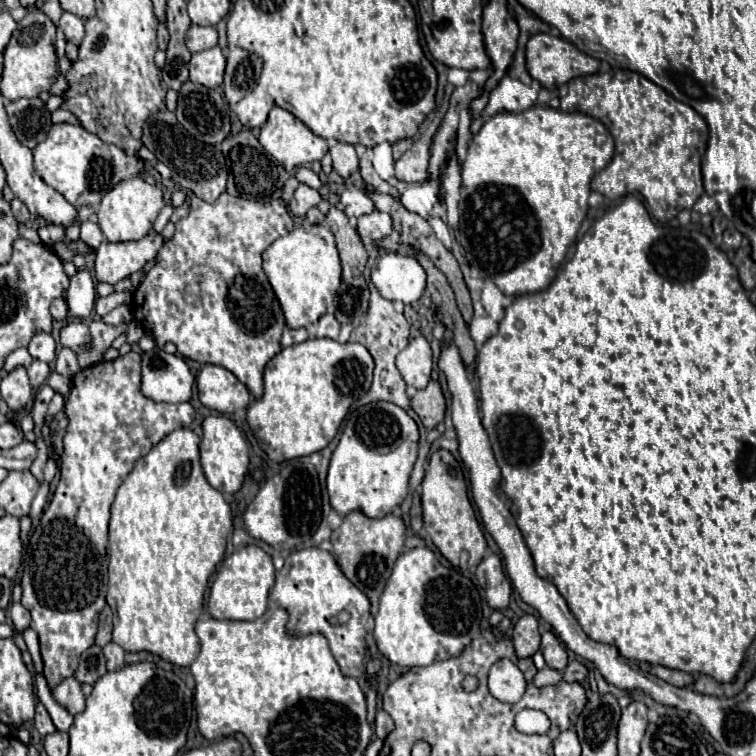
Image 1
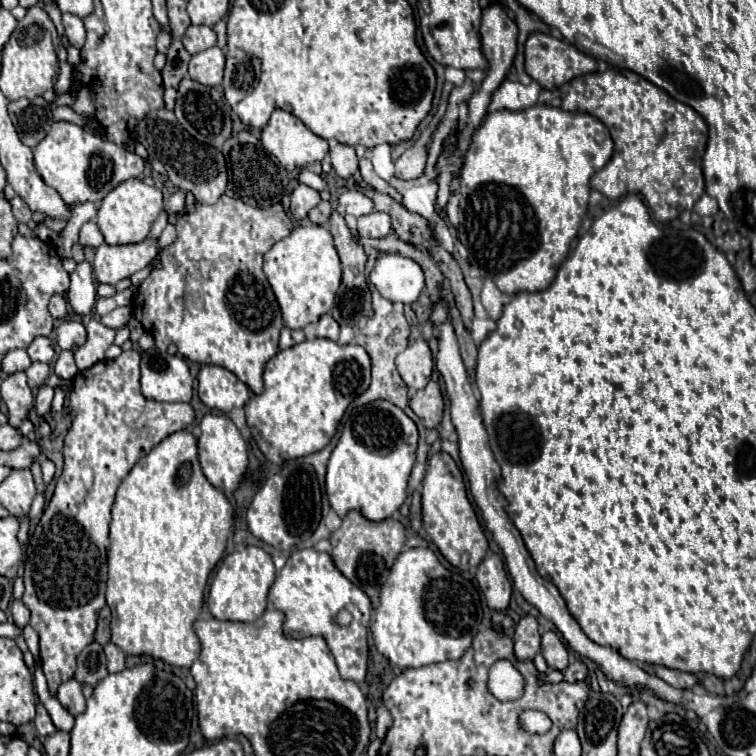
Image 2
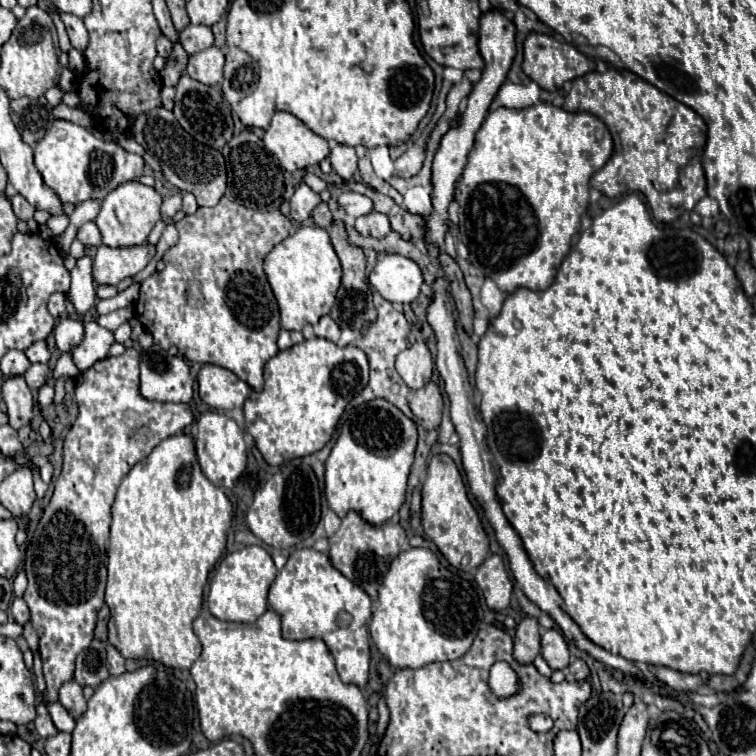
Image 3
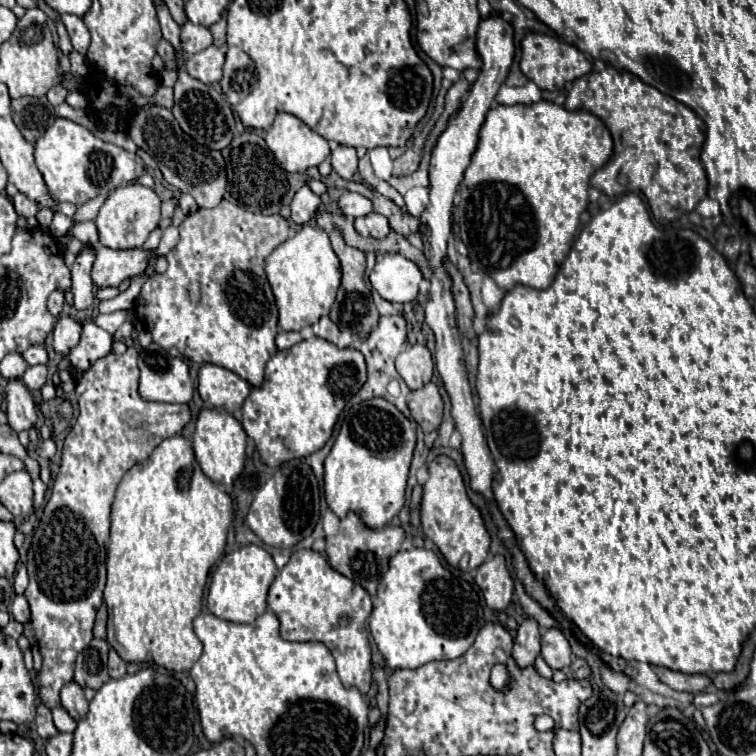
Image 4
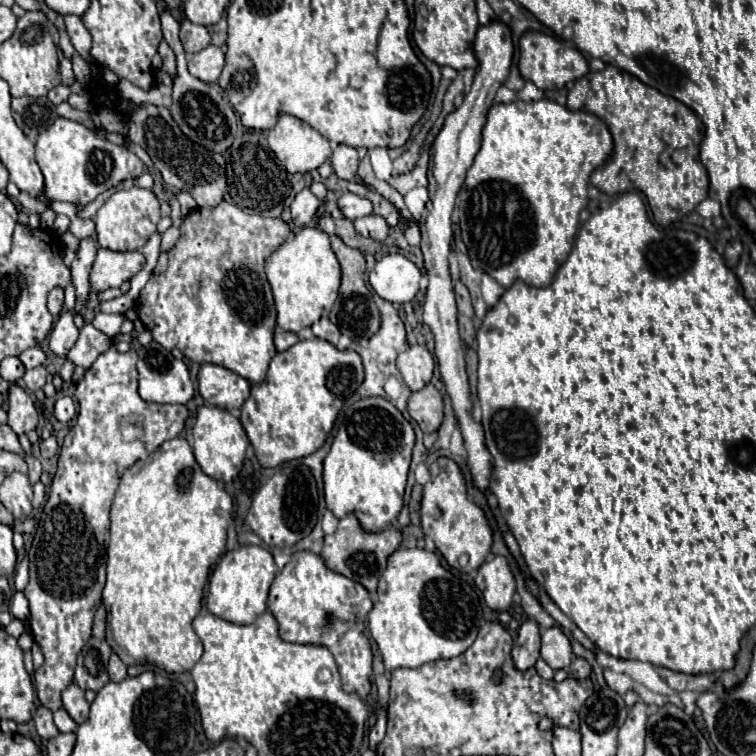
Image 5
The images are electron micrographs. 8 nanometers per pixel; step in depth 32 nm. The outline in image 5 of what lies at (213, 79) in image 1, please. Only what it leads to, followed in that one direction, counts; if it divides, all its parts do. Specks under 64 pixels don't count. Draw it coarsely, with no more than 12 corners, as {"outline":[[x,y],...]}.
{"outline":[[214,44],[192,54],[188,72],[206,84],[224,68],[224,52]]}

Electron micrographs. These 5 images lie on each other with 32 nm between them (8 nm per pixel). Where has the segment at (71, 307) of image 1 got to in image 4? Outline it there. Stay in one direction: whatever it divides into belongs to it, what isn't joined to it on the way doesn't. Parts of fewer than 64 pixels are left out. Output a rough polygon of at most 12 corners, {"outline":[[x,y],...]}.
{"outline":[[90,246],[72,266],[72,296],[76,310],[94,304],[90,278],[94,254]]}

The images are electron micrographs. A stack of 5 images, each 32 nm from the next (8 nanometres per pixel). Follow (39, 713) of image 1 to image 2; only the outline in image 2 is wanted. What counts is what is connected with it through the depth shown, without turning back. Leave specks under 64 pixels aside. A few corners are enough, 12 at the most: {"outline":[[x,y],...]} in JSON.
{"outline":[[36,704],[34,724],[40,736],[54,734],[56,728],[46,708]]}

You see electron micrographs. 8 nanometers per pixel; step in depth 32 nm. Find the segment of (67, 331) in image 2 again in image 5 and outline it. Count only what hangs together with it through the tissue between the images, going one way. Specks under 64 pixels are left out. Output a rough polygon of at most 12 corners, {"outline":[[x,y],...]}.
{"outline":[[74,286],[66,292],[66,312],[50,332],[50,350],[62,358],[76,344],[80,328],[72,320]]}

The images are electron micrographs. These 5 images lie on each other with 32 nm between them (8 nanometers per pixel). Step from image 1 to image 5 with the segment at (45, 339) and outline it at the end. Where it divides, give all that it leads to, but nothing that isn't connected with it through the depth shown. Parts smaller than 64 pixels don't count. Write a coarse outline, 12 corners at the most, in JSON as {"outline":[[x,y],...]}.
{"outline":[[40,346],[20,354],[26,368],[44,364],[46,354]]}

